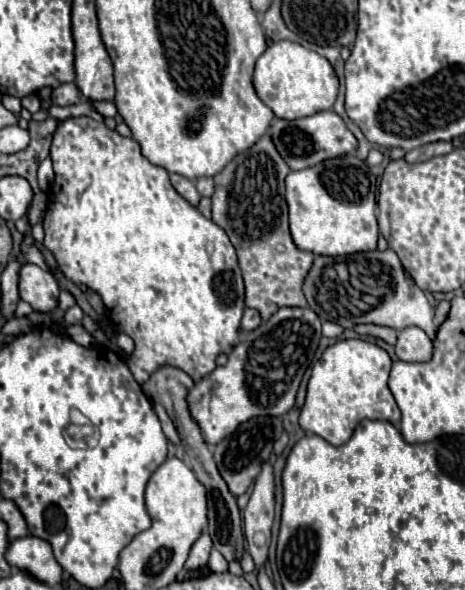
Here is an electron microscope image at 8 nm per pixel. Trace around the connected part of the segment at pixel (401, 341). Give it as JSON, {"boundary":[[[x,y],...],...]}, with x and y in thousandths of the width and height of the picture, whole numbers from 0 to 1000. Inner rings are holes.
{"boundary":[[[880,553],[858,563],[849,600],[871,614],[918,614],[931,600],[927,573],[897,553]]]}

